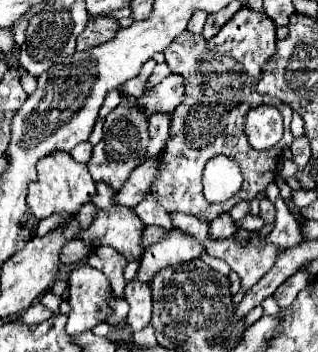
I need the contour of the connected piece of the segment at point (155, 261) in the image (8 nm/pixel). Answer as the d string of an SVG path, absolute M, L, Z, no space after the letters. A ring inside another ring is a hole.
M169 230L167 238L159 240L157 244L153 244L143 252L137 278L141 282L149 282L157 270L179 262L195 260L205 252L207 252L205 246L193 236L183 236L181 230Z

